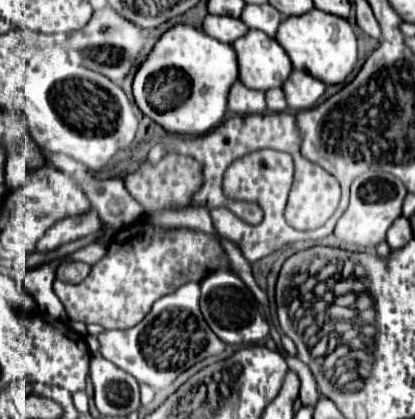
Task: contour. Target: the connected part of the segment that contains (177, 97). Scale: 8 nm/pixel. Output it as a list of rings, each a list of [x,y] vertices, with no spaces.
[[[176,24],[166,30],[146,60],[140,64],[132,94],[136,106],[166,132],[178,136],[202,136],[216,128],[228,102],[228,90],[238,80],[236,52],[230,44],[218,42],[188,24]]]

